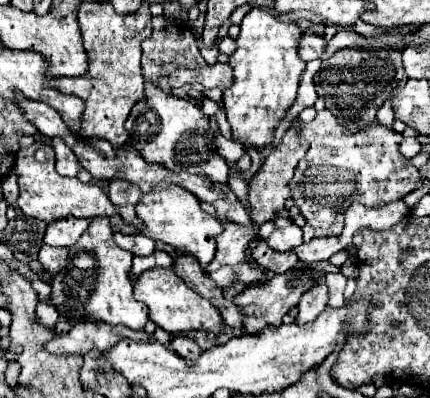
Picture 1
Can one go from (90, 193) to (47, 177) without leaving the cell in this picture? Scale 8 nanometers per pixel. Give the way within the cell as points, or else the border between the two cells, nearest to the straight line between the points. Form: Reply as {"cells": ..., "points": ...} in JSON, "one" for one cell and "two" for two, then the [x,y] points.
{"cells":"one","points":[[66,190]]}

